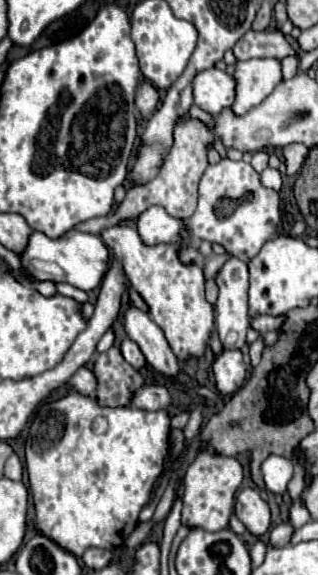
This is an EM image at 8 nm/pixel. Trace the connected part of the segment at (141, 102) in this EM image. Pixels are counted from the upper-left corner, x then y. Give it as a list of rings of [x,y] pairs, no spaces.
[[[143,81],[139,87],[137,87],[137,99],[135,99],[135,105],[139,109],[141,115],[151,115],[155,109],[157,109],[157,103],[159,103],[159,93],[157,89],[149,83],[149,81]]]

